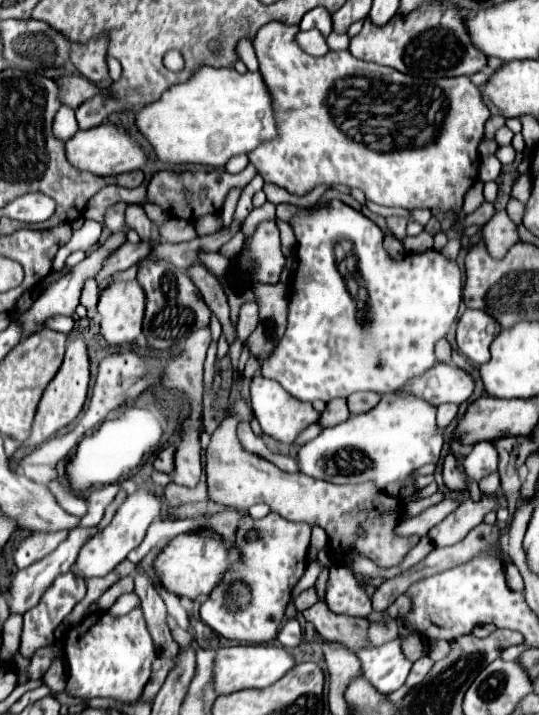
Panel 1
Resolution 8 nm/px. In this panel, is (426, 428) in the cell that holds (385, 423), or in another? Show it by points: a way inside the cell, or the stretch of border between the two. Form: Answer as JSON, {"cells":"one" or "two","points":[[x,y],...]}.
{"cells":"one","points":[[397,432]]}

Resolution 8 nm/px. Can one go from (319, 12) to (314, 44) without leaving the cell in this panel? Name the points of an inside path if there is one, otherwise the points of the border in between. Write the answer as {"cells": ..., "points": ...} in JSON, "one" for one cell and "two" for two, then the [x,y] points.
{"cells":"two","points":[[299,30],[309,31],[310,29],[317,29],[318,31],[320,31],[320,33],[322,33],[322,35],[325,38],[327,38]]}

